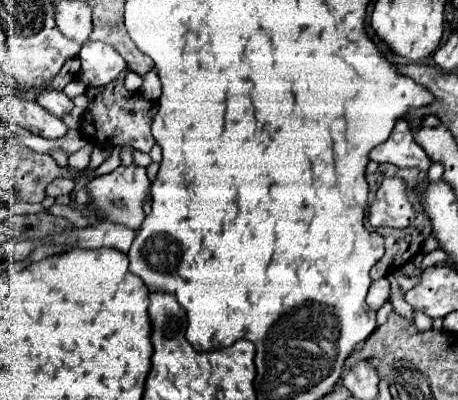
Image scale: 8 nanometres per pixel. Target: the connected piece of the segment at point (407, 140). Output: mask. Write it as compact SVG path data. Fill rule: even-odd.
M406 119L396 121L392 135L378 145L378 149L370 151L370 159L376 163L392 163L396 167L416 167L420 171L428 171L434 165L426 151L412 139Z

